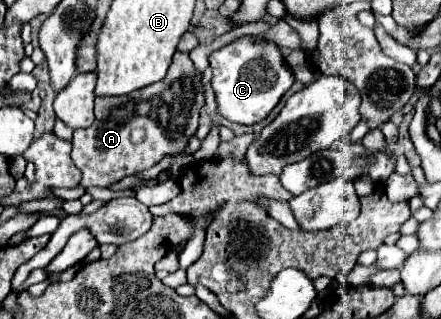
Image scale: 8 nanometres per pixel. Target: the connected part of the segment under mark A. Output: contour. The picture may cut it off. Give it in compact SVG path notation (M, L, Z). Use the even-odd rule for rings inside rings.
M175 53L169 73L157 85L149 85L139 89L137 93L129 93L129 97L97 97L95 101L95 123L87 129L75 129L73 133L73 151L71 159L83 173L83 187L97 185L97 187L111 187L113 183L121 181L127 175L137 175L145 169L157 165L167 153L177 153L187 149L189 137L197 131L199 125L199 111L203 107L203 83L201 73L195 69L193 61L185 53ZM185 81L185 91L175 87L175 83Z

